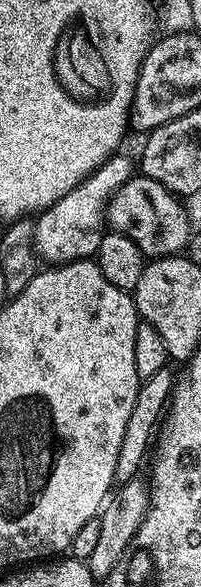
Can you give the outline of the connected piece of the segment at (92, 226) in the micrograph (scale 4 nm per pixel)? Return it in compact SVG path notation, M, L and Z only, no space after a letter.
M113 154L103 165L96 167L75 189L71 189L67 197L59 197L59 201L55 201L36 216L34 229L37 252L46 264L73 263L77 259L93 259L96 256L101 238L107 234L107 208L110 200L135 174L134 160L132 163L127 156L121 154Z

